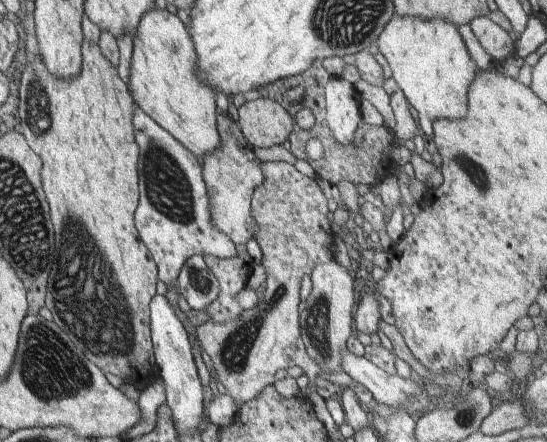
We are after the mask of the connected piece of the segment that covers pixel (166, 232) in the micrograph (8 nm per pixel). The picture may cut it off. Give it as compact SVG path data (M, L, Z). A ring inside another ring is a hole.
M136 104L134 117L132 120L135 129L135 140L139 147L138 156L138 187L140 190L140 197L138 200L138 207L134 214L136 229L138 230L140 239L144 242L145 246L152 254L154 261L158 268L158 278L170 285L167 289L165 296L170 302L179 320L183 323L185 331L191 346L197 345L200 349L203 362L205 363L208 371L211 373L216 369L214 362L210 356L203 350L201 343L196 334L197 327L192 325L187 315L181 311L177 300L182 297L178 287L178 276L181 269L185 266L188 258L193 255L213 255L217 258L233 258L237 254L237 249L233 244L233 241L216 230L212 225L210 219L211 202L207 195L207 188L201 175L202 166L199 165L199 160L196 156L187 150L178 140L175 140L162 126L159 126L151 117L141 110Z

